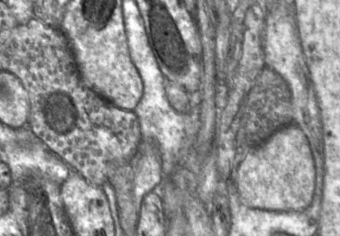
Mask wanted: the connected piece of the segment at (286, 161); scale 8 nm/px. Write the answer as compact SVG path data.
M295 123L278 129L265 142L251 148L239 164L235 164L234 156L231 182L247 207L281 212L306 209L315 191L315 164L307 136Z

